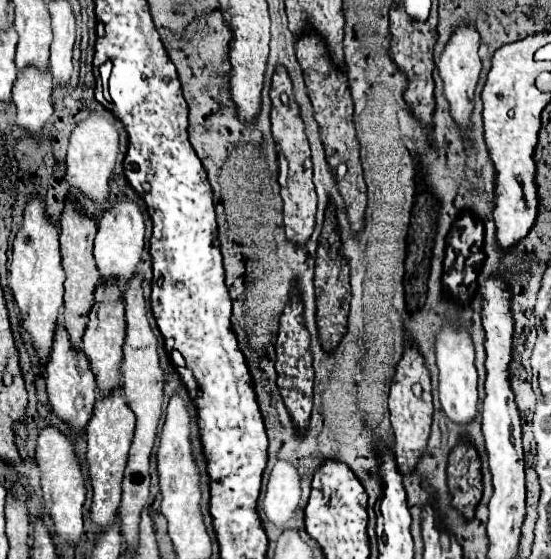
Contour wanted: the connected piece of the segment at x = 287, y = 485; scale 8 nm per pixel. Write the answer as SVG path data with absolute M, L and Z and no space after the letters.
M279 460L269 476L267 494L265 494L265 514L277 524L285 526L289 518L295 514L301 498L301 476L295 464Z

